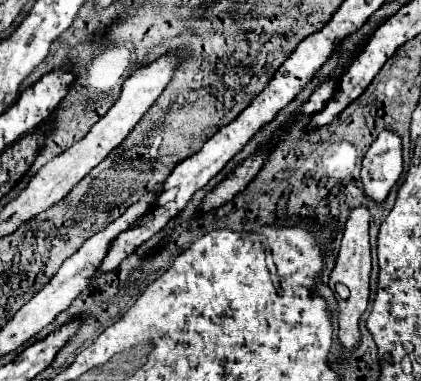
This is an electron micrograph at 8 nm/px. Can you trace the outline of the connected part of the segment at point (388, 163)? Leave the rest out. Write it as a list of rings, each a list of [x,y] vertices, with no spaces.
[[[384,128],[368,148],[362,162],[362,182],[376,202],[386,200],[390,188],[402,174],[402,138]]]

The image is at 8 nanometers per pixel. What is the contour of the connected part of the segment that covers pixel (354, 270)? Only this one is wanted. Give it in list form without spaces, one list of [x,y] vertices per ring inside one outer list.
[[[364,206],[352,208],[352,214],[348,216],[346,222],[346,230],[344,230],[344,238],[342,238],[342,246],[336,258],[336,266],[332,270],[332,280],[330,286],[334,286],[336,282],[342,282],[350,288],[350,296],[346,300],[340,300],[340,316],[338,316],[338,338],[346,348],[354,348],[358,344],[358,320],[366,310],[368,304],[368,280],[370,280],[370,244],[368,244],[368,226],[370,226],[370,210]]]

